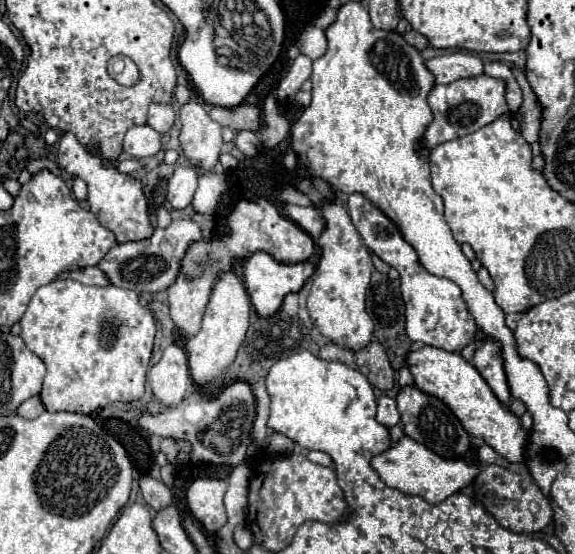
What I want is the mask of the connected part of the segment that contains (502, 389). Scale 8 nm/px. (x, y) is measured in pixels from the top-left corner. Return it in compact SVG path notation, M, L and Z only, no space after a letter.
M486 340L472 358L474 368L482 374L482 378L488 382L496 398L508 406L510 404L510 388L506 382L504 362L502 362L502 348L496 340Z

